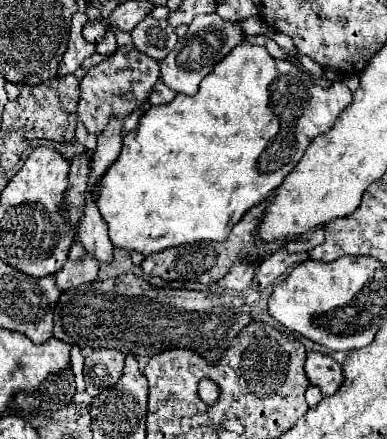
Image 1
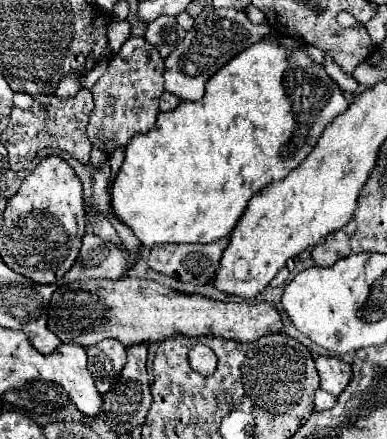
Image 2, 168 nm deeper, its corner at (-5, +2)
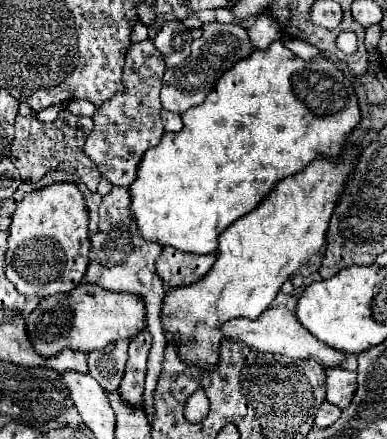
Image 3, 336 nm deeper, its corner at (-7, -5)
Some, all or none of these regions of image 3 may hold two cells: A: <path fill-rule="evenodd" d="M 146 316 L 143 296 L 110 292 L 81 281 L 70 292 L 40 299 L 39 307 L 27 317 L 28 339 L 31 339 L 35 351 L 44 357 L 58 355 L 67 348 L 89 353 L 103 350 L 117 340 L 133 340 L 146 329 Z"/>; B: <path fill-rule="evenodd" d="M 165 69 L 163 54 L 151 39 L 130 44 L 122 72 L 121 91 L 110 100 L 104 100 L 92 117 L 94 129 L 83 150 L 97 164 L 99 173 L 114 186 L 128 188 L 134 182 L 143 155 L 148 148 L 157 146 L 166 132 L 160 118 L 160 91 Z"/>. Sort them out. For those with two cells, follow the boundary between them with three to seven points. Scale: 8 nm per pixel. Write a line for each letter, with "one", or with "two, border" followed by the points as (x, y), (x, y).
A: one
B: one

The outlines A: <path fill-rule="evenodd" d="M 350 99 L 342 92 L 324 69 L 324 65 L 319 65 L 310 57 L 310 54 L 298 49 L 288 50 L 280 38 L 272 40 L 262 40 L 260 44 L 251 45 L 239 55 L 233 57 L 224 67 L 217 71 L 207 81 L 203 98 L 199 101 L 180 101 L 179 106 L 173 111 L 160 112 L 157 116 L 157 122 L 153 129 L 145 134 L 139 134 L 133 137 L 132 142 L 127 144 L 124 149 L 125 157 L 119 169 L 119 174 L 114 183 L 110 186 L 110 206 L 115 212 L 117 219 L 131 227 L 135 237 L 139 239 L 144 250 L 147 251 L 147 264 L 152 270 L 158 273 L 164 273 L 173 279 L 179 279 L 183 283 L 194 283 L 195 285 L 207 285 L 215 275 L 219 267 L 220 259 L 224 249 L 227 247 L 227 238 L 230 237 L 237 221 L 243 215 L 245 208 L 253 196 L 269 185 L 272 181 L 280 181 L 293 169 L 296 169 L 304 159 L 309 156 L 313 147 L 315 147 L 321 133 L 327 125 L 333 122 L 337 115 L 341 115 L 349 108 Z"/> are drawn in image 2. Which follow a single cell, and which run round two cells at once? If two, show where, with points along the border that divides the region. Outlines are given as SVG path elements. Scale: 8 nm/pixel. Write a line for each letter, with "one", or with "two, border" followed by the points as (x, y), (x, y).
A: two, border (226, 239), (224, 237), (207, 243), (164, 242), (154, 244), (148, 250)

